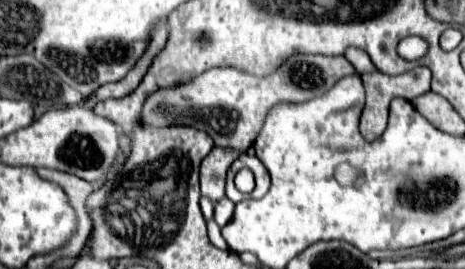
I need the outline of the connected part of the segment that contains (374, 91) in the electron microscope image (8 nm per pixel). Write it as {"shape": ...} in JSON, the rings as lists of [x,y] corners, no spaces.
{"shape":[[[416,67],[402,75],[384,75],[380,71],[364,73],[362,81],[366,85],[366,109],[370,109],[370,119],[378,117],[378,125],[360,125],[362,135],[372,141],[378,139],[386,129],[388,105],[394,97],[416,99],[424,95],[430,87],[430,69]]]}

